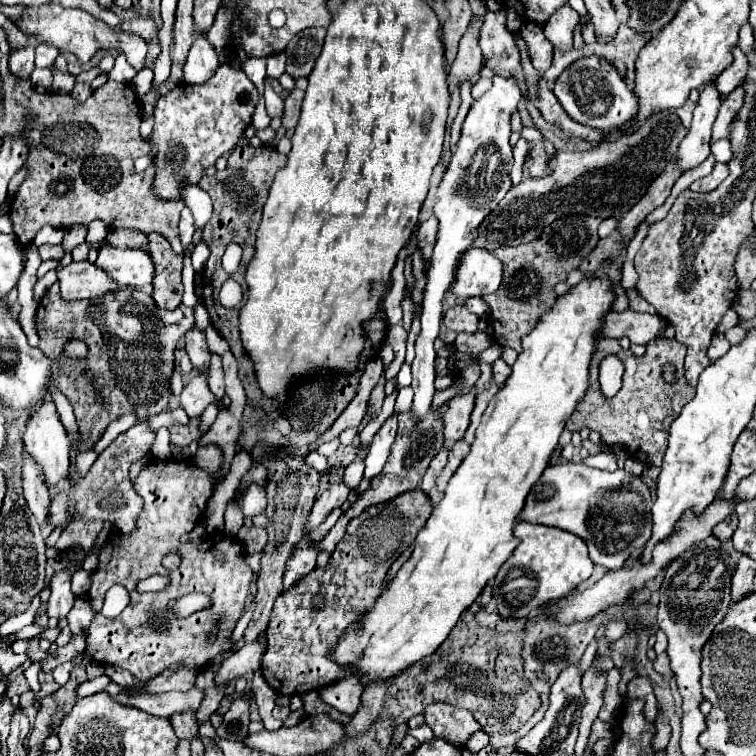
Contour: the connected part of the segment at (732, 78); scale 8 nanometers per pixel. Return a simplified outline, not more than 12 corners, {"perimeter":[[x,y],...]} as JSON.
{"perimeter":[[736,46],[733,62],[716,78],[716,90],[730,94],[748,72],[748,60]]}

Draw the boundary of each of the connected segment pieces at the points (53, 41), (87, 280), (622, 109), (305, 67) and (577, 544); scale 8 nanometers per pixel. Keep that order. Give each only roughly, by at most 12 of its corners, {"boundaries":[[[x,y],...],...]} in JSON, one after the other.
{"boundaries":[[[50,2],[26,8],[14,24],[38,44],[88,62],[120,50],[136,70],[148,44],[84,10]],[[90,262],[58,270],[64,300],[96,298],[120,286]],[[600,56],[572,62],[552,92],[570,118],[616,132],[638,102]],[[306,28],[286,46],[286,72],[308,76],[326,28]],[[518,522],[494,578],[502,618],[568,596],[594,564],[582,538]]]}

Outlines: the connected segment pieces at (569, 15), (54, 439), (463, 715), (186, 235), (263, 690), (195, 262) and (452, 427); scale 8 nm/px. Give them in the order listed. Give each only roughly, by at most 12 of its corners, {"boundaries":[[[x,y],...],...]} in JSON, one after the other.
{"boundaries":[[[556,10],[544,34],[558,50],[572,48],[576,10]],[[54,402],[30,412],[24,446],[46,482],[68,476],[72,442]],[[428,704],[434,736],[460,748],[482,730],[470,710]],[[188,208],[180,214],[180,238],[184,248],[192,242],[194,220]],[[260,670],[254,674],[252,692],[258,704],[264,728],[282,728],[272,718],[276,694],[266,684]],[[200,240],[192,252],[192,266],[196,272],[204,268],[208,260],[206,242]],[[474,392],[456,396],[444,414],[444,436],[460,440],[470,424]]]}

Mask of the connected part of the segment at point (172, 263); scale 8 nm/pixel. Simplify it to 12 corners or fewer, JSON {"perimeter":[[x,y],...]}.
{"perimeter":[[148,234],[158,308],[182,300],[182,256],[160,234]]}

